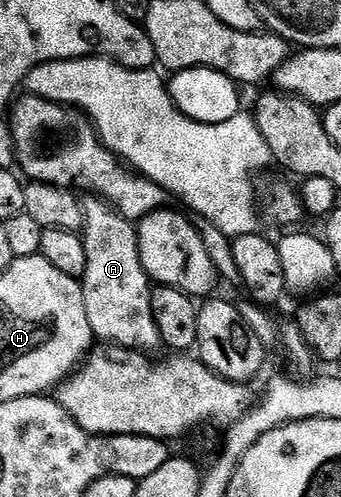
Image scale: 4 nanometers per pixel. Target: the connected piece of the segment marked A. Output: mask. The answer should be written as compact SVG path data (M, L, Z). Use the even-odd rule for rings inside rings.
M88 198L82 204L84 226L82 239L86 252L86 270L82 277L86 318L90 318L90 330L97 341L117 348L131 348L137 352L152 354L161 347L158 326L154 326L154 314L150 310L153 285L140 257L140 237L138 228L131 220L121 216L115 208L99 198Z

